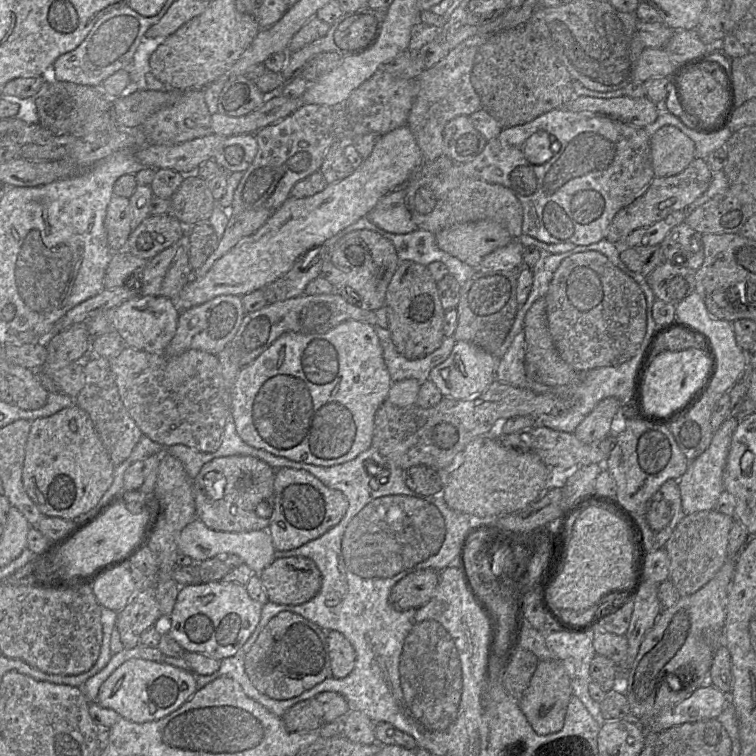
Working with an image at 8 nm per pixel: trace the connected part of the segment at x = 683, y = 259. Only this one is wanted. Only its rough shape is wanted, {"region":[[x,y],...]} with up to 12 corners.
{"region":[[681,223],[660,244],[664,260],[698,270],[702,234]]}

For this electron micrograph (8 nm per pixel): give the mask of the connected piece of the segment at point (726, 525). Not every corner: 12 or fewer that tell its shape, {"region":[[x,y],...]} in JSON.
{"region":[[685,515],[664,549],[680,597],[727,560],[733,517]]}

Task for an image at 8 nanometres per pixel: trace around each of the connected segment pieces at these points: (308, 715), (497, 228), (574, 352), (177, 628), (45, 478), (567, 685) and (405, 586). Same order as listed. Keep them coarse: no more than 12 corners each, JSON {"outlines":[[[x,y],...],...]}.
{"outlines":[[[315,697],[296,703],[281,718],[290,732],[324,723]],[[493,220],[435,234],[439,249],[473,268],[513,240]],[[600,252],[574,253],[544,296],[575,371],[640,348],[646,300]],[[245,585],[181,586],[166,633],[222,660],[256,629]],[[75,403],[31,422],[23,485],[45,516],[81,521],[114,479]],[[540,661],[519,706],[536,733],[564,727],[571,678]],[[425,569],[400,579],[389,594],[397,611],[429,602],[441,571]]]}

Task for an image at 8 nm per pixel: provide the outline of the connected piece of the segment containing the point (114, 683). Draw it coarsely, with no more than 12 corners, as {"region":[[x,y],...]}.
{"region":[[132,653],[96,702],[145,723],[198,690],[196,675]]}

